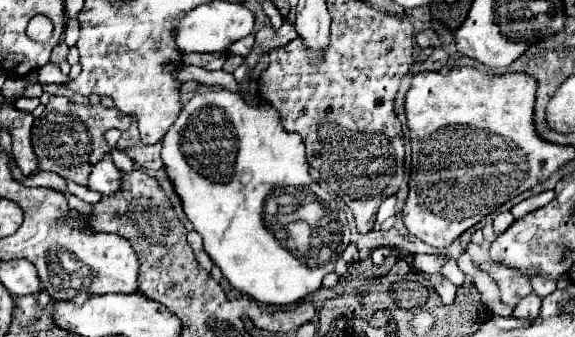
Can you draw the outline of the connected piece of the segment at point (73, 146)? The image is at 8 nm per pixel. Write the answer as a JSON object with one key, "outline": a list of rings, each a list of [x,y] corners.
{"outline":[[[51,96],[43,114],[33,124],[31,138],[41,170],[55,172],[65,180],[73,180],[81,186],[87,186],[91,168],[111,152],[111,148],[105,142],[105,132],[111,128],[127,130],[129,126],[131,126],[131,116],[115,108],[105,108],[103,104],[83,106],[75,104],[65,96]]]}

